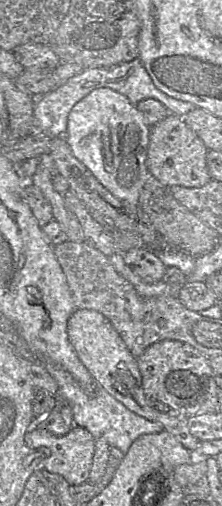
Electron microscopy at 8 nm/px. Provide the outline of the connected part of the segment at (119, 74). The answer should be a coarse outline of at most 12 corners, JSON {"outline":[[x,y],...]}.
{"outline":[[137,57],[84,68],[35,98],[36,132],[64,137],[69,113],[98,88],[183,117],[194,104],[160,91]]}

